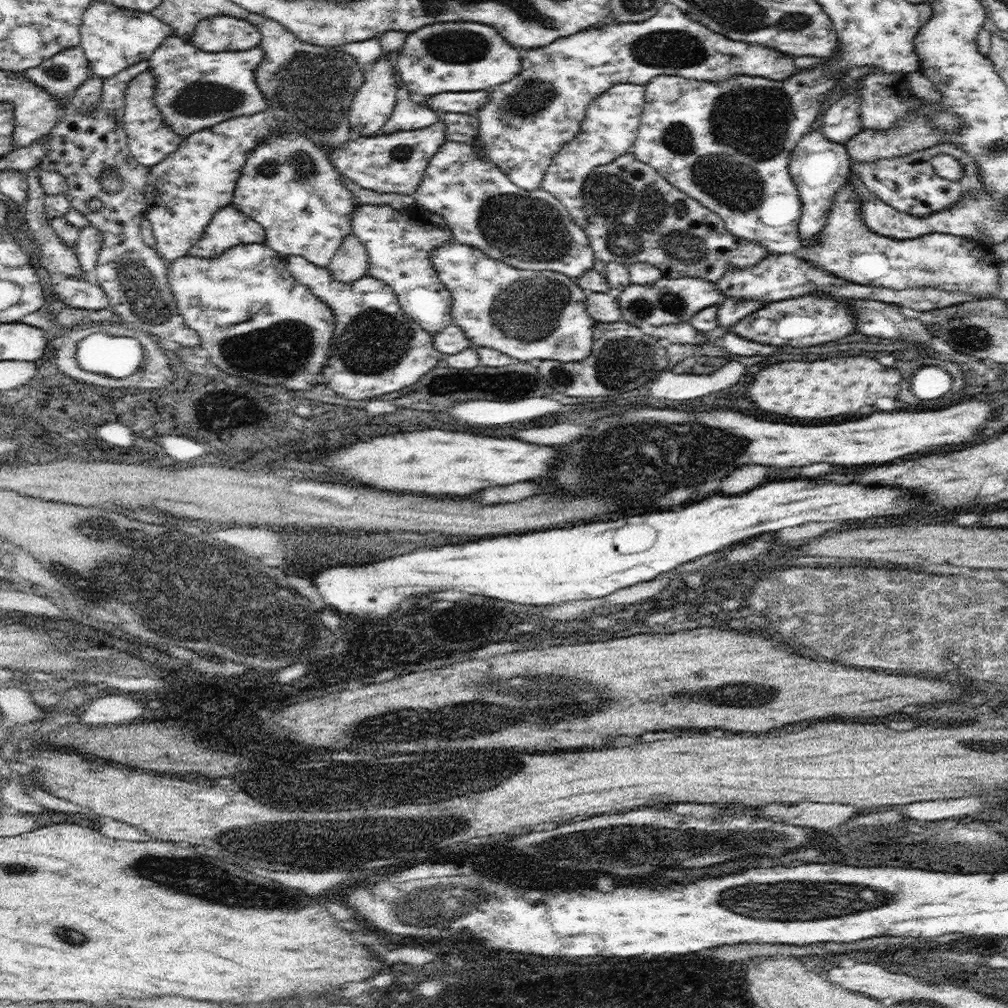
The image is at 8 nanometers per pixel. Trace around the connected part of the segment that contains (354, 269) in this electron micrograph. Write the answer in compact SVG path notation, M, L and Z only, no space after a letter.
M354 233L344 237L327 269L336 280L342 282L355 281L367 275L369 269L367 250Z

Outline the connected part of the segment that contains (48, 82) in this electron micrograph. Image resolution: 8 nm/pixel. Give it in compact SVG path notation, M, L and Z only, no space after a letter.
M80 46L61 50L34 68L25 70L27 77L47 90L68 110L77 88L88 80L93 71Z

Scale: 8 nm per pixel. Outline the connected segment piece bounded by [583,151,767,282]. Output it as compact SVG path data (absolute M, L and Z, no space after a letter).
M630 151L607 165L598 165L592 170L584 181L583 191L589 220L585 233L595 258L606 263L621 262L628 266L648 263L657 266L664 277L671 279L699 276L710 282L717 282L730 267L747 269L758 264L767 255L766 247L733 235L718 214L677 189L656 169L640 162Z

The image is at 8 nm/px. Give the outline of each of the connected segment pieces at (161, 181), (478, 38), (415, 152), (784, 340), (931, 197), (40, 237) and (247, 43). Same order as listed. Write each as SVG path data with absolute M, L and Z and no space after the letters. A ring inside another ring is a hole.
M266 110L252 116L236 116L216 126L189 134L181 140L176 152L169 154L157 165L151 166L145 186L144 202L147 219L151 222L157 252L160 256L167 262L188 255L188 251L202 238L212 216L223 206L228 206L233 202L237 178L242 174L241 170L248 160L250 150L255 149L262 141L270 137L279 137L293 131L294 129L288 122L276 116L270 117Z
M441 22L408 33L394 63L409 91L432 96L439 92L470 92L496 88L522 68L523 51L508 44L492 26L479 22Z
M442 115L430 126L411 131L379 133L374 136L354 135L342 144L320 146L329 156L338 173L351 178L356 184L379 193L412 195L422 182L430 159L445 143L446 126Z
M812 293L768 303L741 318L732 330L748 340L762 342L762 344L772 344L772 346L792 344L798 348L808 348L808 346L840 340L844 336L854 334L857 322L859 322L857 316L841 303L839 298Z
M941 142L926 150L917 150L904 156L881 158L876 162L853 162L851 169L853 174L858 175L868 190L876 194L880 200L896 210L917 217L925 217L933 212L947 209L968 193L985 191L976 161L951 142ZM940 154L954 156L963 164L964 174L960 180L949 181L934 172L931 158Z
M33 168L27 172L27 183L29 187L25 203L25 228L31 232L31 237L39 247L39 260L37 261L37 264L41 267L41 269L43 269L42 274L44 276L51 274L64 274L64 276L67 277L81 275L83 272L81 270L75 247L66 246L66 244L62 242L62 239L54 232L50 220L46 216L45 198L47 197L47 194L41 187L37 168Z
M228 15L203 18L188 42L206 52L250 50L260 45L262 34L251 22Z

